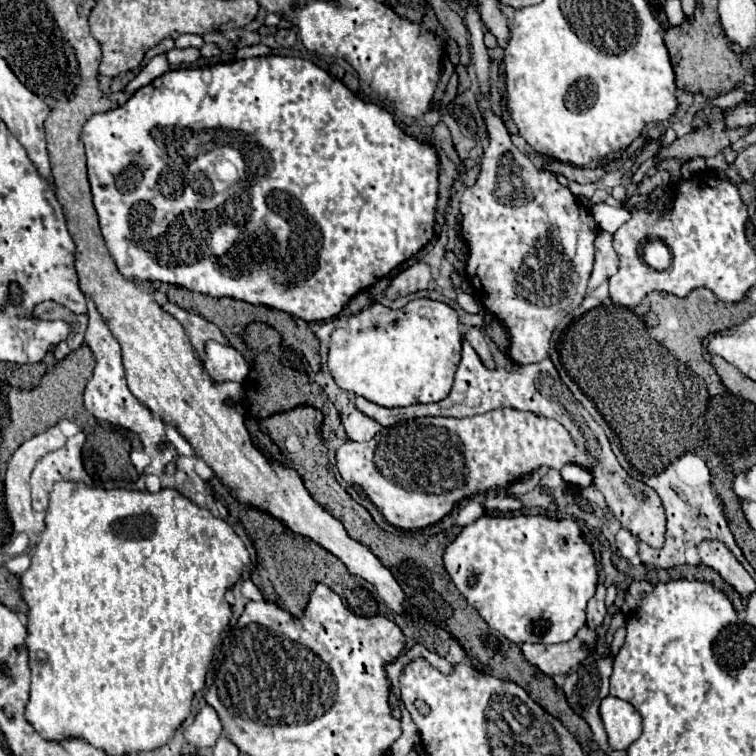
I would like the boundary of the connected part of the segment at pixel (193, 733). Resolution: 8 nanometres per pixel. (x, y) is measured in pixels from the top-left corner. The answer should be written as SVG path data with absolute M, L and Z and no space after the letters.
M204 706L198 714L192 726L188 726L184 730L184 738L186 742L190 742L196 748L206 748L206 746L214 746L216 740L222 734L222 724L218 720L218 714L212 706Z

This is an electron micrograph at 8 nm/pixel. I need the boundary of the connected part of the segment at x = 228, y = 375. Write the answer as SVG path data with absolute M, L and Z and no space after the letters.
M208 342L206 344L206 360L204 368L212 376L214 382L244 382L248 376L248 366L238 350L232 346L224 346L218 342Z

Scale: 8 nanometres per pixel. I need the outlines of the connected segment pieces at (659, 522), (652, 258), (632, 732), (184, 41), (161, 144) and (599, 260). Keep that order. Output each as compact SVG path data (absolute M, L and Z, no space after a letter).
M464 340L462 346L464 346L464 350L462 350L460 368L456 370L454 386L444 400L434 402L434 404L384 408L384 406L372 404L370 400L358 396L356 398L356 408L362 410L366 416L374 418L382 426L392 426L400 420L410 420L410 418L420 418L420 416L464 418L464 416L484 414L484 412L504 408L504 406L510 406L510 408L516 408L516 410L528 410L528 412L534 412L534 414L540 414L540 416L554 418L562 426L566 426L566 430L572 434L576 446L586 450L594 458L594 464L596 464L594 472L592 472L594 474L594 486L604 494L606 504L610 508L610 512L614 514L614 518L618 518L622 522L622 526L626 530L630 530L634 536L638 536L640 540L648 542L654 548L662 548L664 532L666 532L666 516L664 516L664 508L662 508L660 498L656 496L656 492L652 488L648 488L640 480L634 480L632 476L628 476L626 470L618 464L618 460L616 460L616 456L610 448L610 440L608 440L604 428L600 424L596 424L596 420L590 416L590 412L586 412L584 406L572 396L568 386L560 380L550 356L544 358L542 362L520 366L514 372L508 372L504 368L488 370L482 364L482 360L478 358L478 354L474 352L474 348L466 340Z
M652 240L644 246L644 262L656 270L664 270L670 266L670 260L672 260L672 254L670 250L666 248L666 244L662 240Z
M606 696L600 704L600 716L614 750L626 750L642 732L642 718L630 702Z
M182 34L178 40L176 40L176 48L202 48L204 46L204 40L202 36L196 36L196 34Z
M262 56L206 68L170 70L148 86L142 86L126 104L104 114L94 114L84 124L82 142L86 146L88 178L102 236L120 274L128 280L166 282L206 296L228 296L254 306L262 304L282 310L306 322L318 322L338 316L360 290L370 288L380 278L388 276L434 236L438 200L436 150L404 134L396 126L392 114L372 102L362 102L340 80L304 58Z
M600 230L594 246L596 246L596 262L594 262L594 272L590 276L590 282L588 282L588 294L594 292L604 280L614 276L620 262L616 256L616 250L612 248L612 234Z

